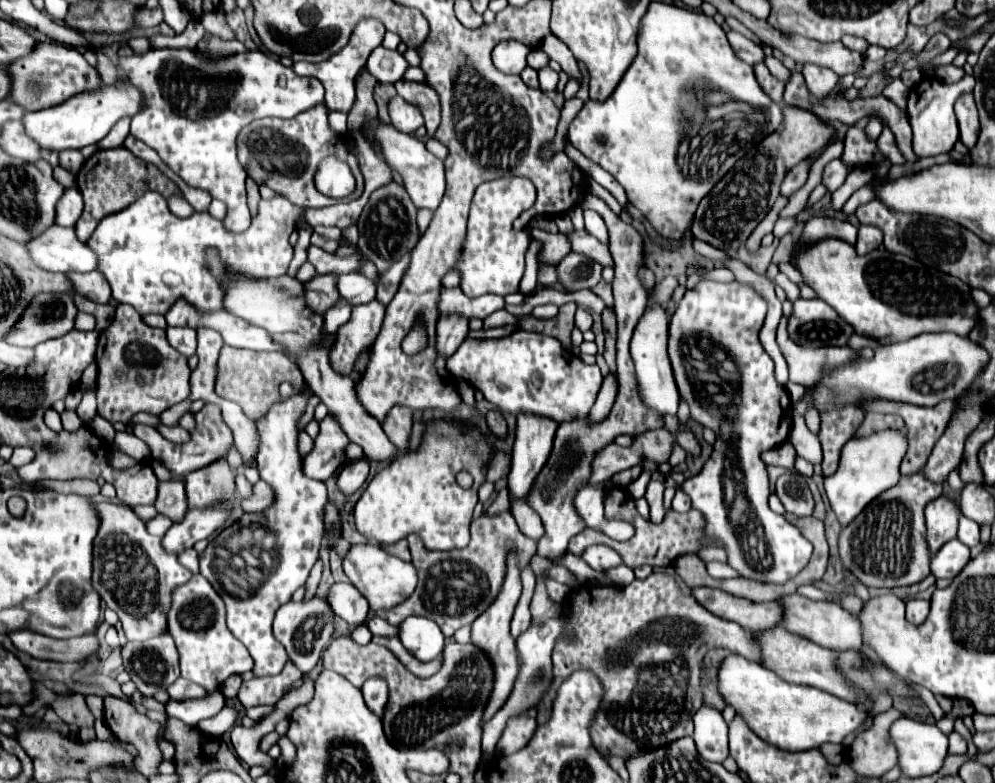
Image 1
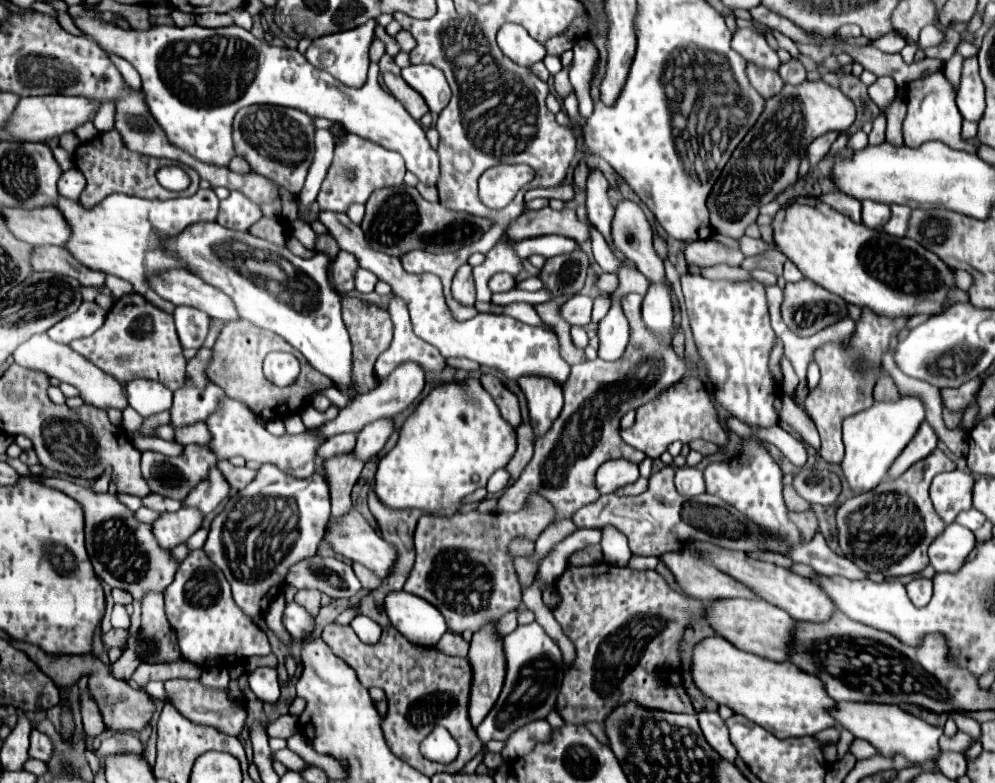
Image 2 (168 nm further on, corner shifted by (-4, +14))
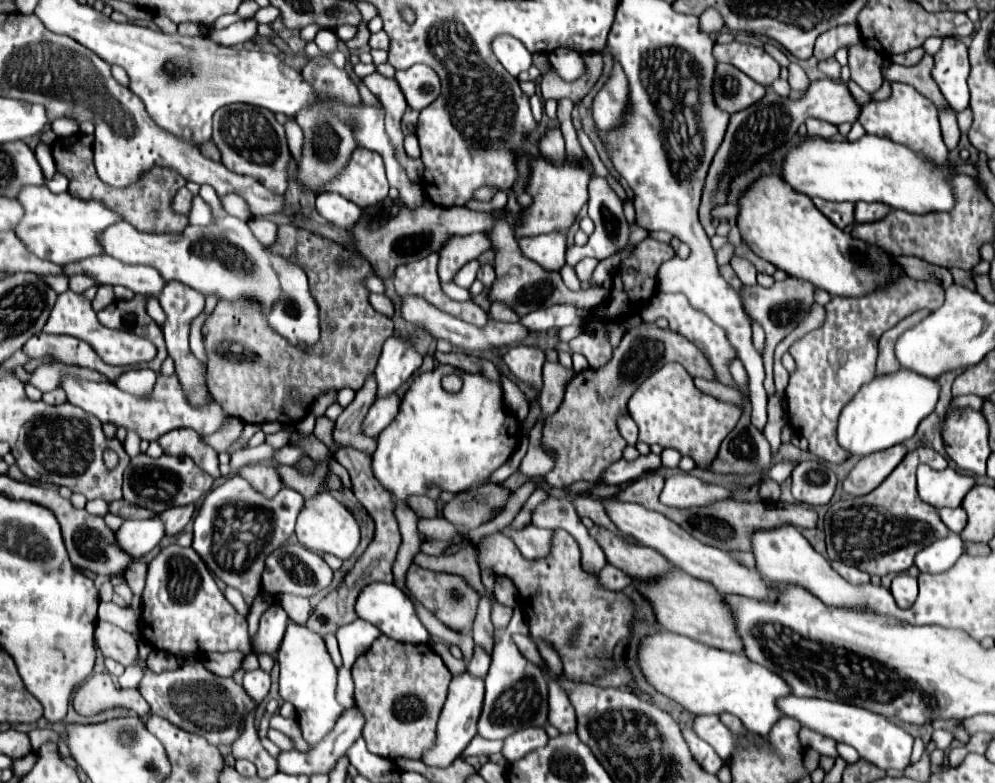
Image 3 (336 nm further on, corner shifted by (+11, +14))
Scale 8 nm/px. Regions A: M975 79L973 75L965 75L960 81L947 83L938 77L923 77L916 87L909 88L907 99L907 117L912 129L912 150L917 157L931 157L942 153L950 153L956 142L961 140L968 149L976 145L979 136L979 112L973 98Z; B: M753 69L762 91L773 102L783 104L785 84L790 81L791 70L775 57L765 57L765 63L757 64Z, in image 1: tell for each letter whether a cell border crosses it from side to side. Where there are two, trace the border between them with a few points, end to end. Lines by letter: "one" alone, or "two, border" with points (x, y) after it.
A: two, border (972, 91), (963, 92), (954, 103), (954, 115), (959, 138)
B: two, border (765, 63), (767, 69), (784, 84)

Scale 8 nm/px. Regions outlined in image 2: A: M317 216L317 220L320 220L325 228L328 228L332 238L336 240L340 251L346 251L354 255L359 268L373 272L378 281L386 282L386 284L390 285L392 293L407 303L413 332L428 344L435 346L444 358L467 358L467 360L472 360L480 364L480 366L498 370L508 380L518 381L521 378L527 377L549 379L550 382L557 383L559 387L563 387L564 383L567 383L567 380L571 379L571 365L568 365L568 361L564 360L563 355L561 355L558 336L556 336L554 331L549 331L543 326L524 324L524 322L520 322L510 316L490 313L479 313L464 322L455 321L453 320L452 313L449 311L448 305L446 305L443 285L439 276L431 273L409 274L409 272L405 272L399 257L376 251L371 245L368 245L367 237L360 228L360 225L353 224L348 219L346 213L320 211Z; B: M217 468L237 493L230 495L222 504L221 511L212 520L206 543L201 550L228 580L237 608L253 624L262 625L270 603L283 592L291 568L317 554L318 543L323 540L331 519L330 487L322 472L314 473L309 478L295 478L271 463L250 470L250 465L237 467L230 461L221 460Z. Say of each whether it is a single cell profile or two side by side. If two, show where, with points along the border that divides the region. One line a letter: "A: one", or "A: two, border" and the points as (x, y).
A: one
B: two, border (257, 468), (255, 477), (245, 487), (237, 491)

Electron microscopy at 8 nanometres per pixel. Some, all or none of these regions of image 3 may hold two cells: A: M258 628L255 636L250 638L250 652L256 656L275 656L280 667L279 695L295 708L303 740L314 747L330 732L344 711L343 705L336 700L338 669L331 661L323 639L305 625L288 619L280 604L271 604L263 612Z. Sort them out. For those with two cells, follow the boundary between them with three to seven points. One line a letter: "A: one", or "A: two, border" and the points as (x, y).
A: two, border (288, 619), (285, 632), (275, 655)

